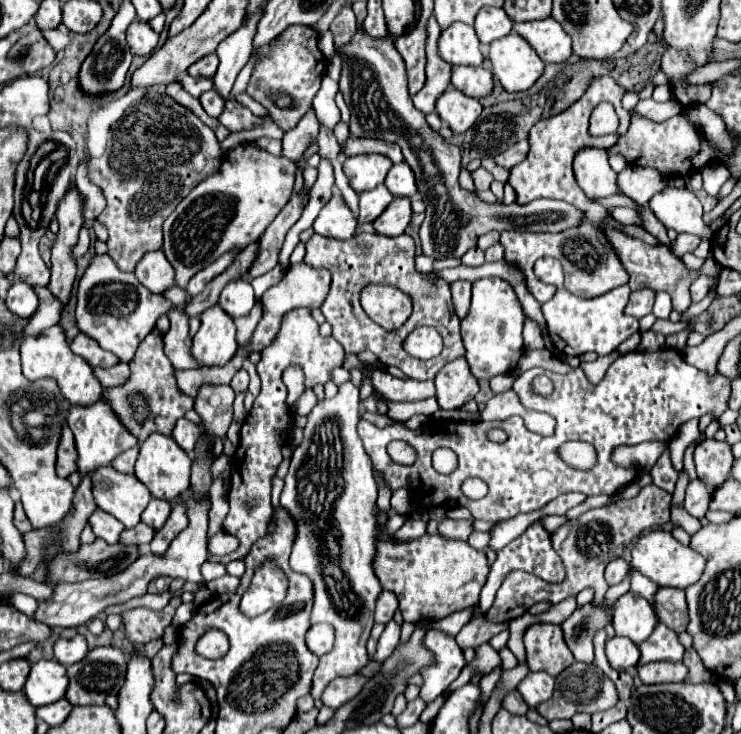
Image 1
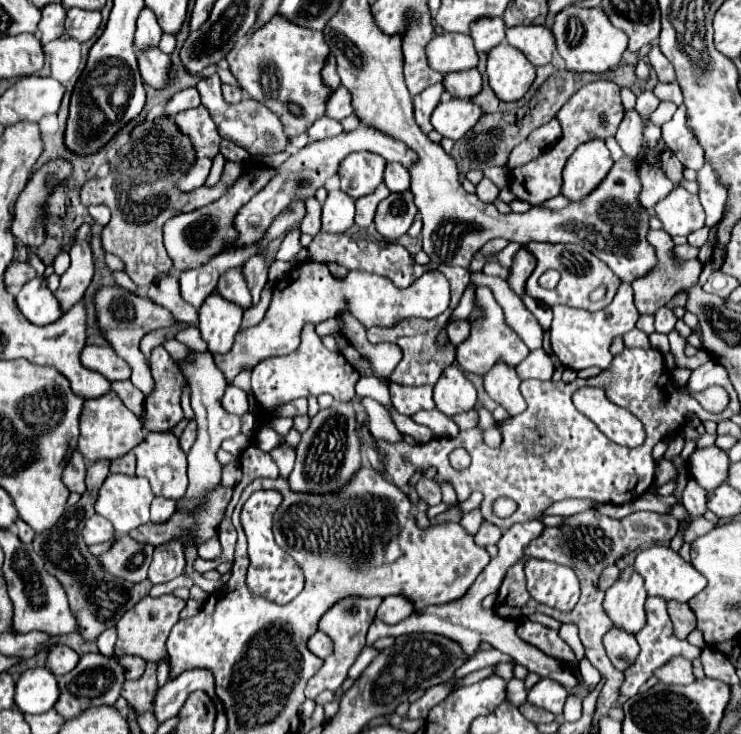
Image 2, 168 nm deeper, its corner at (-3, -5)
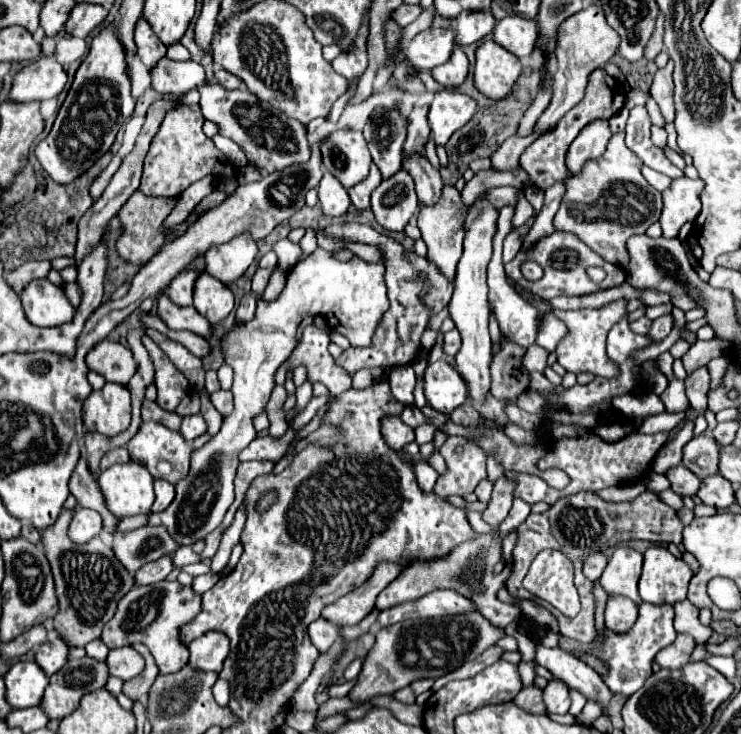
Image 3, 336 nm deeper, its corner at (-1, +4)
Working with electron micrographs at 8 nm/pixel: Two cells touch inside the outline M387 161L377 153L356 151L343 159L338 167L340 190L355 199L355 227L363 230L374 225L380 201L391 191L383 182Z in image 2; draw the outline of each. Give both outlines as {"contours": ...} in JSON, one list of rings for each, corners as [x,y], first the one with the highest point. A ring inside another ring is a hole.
{"contours":[[[[356,151],[343,159],[338,167],[340,190],[352,199],[373,193],[383,182],[387,161],[377,153]]],[[[384,182],[378,185],[378,188],[369,195],[364,195],[355,200],[355,227],[364,227],[363,230],[374,225],[373,219],[376,214],[376,209],[380,204],[380,201],[388,197],[391,191],[386,187]]]]}

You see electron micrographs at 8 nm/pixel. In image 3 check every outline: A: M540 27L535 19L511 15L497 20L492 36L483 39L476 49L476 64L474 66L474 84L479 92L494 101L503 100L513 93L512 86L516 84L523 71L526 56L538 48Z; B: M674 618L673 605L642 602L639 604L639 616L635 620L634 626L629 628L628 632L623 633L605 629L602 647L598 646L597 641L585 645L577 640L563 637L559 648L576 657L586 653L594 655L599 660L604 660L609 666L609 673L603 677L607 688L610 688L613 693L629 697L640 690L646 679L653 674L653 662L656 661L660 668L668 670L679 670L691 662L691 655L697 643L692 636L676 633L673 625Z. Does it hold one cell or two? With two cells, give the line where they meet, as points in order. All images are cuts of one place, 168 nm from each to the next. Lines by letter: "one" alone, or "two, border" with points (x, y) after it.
A: two, border (492, 36), (493, 39), (522, 61)
B: two, border (677, 633), (672, 641), (654, 656), (655, 660)

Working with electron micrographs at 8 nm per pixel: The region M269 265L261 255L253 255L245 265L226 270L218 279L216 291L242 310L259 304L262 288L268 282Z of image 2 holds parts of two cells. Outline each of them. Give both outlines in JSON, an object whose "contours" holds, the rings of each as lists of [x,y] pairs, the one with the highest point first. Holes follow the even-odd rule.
{"contours":[[[[253,255],[243,265],[244,277],[251,294],[251,307],[259,304],[262,288],[268,282],[269,265],[261,255]]],[[[243,266],[226,270],[218,279],[216,291],[242,310],[251,308],[251,294],[244,277]]]]}

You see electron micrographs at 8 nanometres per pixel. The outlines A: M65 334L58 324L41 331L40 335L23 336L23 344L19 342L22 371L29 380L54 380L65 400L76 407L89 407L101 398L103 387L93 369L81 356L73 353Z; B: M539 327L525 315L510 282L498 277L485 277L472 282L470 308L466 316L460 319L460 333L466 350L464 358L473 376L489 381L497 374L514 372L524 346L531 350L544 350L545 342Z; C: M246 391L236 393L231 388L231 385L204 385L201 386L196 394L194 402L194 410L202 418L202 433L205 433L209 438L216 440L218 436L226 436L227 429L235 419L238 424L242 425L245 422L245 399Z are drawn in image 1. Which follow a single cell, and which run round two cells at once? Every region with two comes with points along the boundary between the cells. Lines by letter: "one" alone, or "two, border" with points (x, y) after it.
A: one
B: two, border (527, 317), (524, 320), (521, 333), (524, 345)
C: two, border (236, 393), (232, 400), (231, 410), (233, 418)

